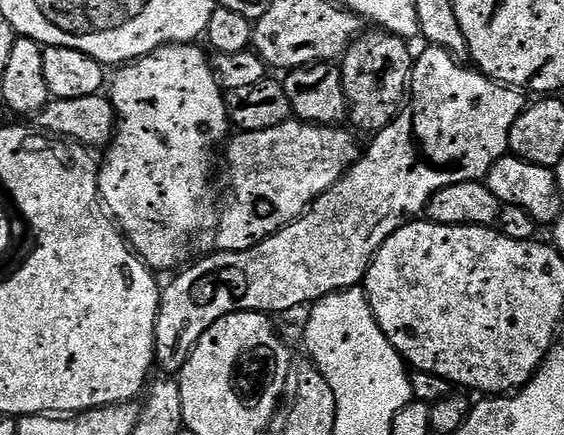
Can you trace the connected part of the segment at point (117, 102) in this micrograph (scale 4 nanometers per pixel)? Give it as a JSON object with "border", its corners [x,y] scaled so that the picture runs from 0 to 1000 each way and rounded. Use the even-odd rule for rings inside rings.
{"border":[[[330,97],[284,106],[257,133],[211,154],[204,163],[206,182],[195,189],[195,232],[206,257],[206,287],[199,324],[183,347],[184,372],[181,363],[174,382],[177,453],[183,471],[191,471],[190,490],[209,513],[229,566],[271,625],[310,623],[335,600],[326,563],[353,524],[362,462],[376,446],[383,333],[390,324],[392,333],[408,308],[399,209],[371,129],[367,133],[351,108]]]}

